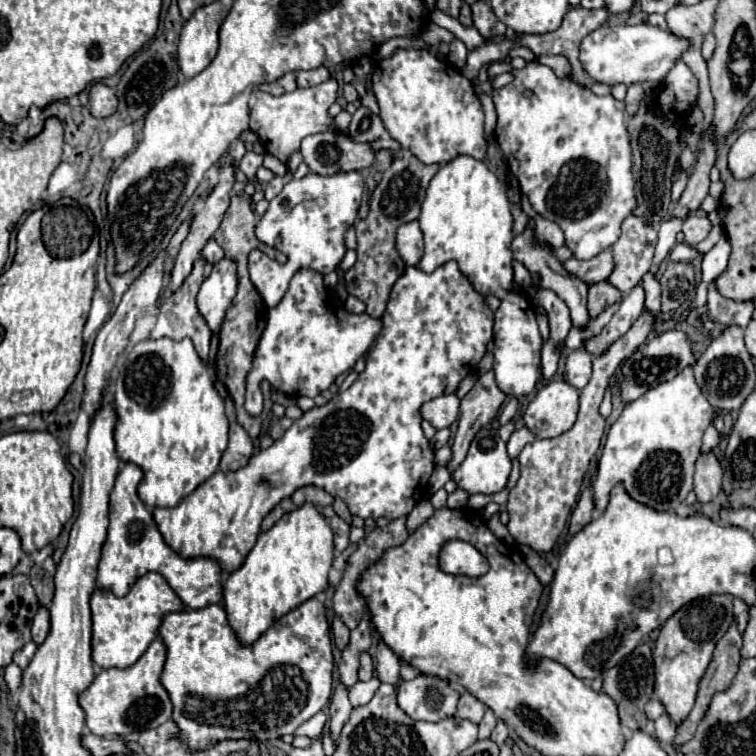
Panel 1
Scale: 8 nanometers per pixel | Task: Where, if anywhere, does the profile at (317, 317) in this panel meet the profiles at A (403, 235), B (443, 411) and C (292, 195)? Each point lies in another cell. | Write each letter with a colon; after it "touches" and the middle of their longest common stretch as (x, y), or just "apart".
A: apart
B: apart
C: touches (312, 269)

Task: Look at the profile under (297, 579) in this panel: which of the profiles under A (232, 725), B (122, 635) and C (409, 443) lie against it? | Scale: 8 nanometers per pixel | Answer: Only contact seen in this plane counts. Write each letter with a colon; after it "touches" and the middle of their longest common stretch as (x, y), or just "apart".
A: touches (264, 632)
B: apart
C: touches (246, 556)

